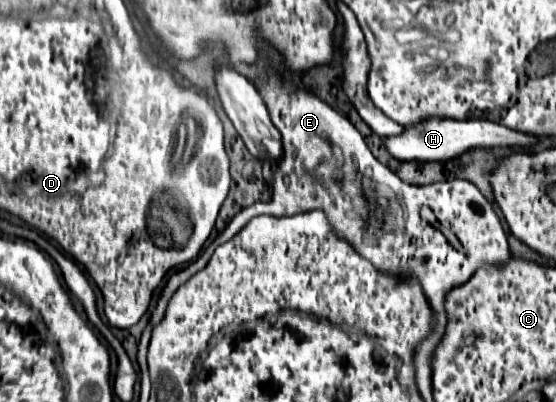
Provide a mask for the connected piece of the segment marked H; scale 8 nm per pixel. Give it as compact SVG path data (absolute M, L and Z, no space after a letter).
M422 118L414 126L404 126L404 132L398 136L382 138L388 154L396 160L450 160L460 156L470 148L494 148L494 146L530 146L534 138L530 134L522 134L510 130L502 124L490 120L452 120L452 118Z

